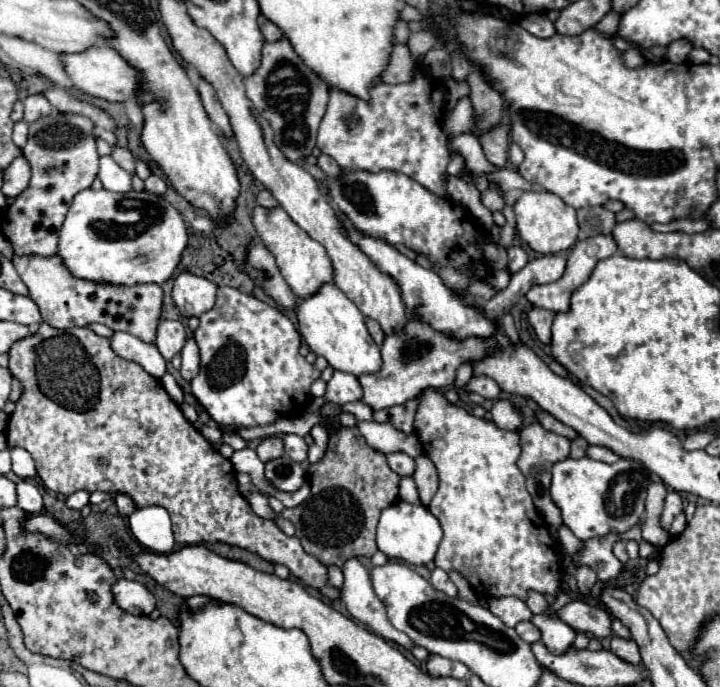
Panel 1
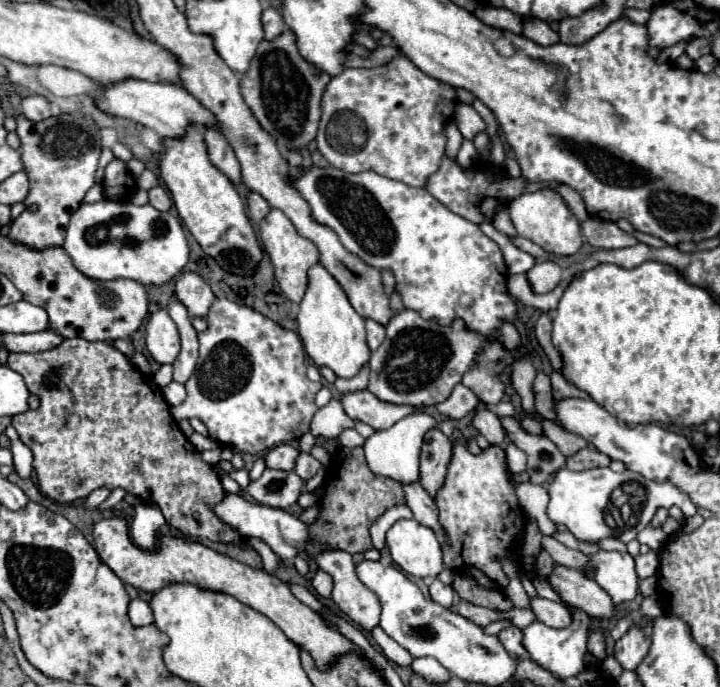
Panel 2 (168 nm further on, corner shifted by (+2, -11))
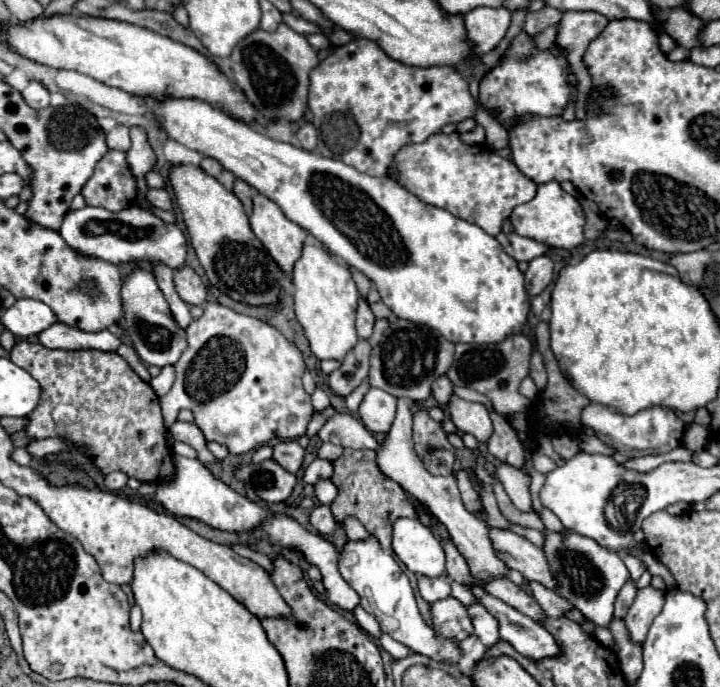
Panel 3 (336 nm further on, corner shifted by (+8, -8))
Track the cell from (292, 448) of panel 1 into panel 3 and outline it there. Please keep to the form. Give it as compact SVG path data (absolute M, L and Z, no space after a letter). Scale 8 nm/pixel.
M316 458L304 472L304 482L306 484L316 484L320 478L332 478L332 462Z

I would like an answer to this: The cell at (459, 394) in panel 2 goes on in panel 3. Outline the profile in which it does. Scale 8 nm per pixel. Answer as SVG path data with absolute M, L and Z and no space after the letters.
M440 376L438 380L434 380L432 394L434 394L434 398L438 400L440 406L446 406L448 400L450 400L450 396L452 396L452 384L450 384L450 380L446 376Z

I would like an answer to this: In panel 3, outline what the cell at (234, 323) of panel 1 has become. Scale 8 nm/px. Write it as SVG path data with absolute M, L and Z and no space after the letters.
M206 302L204 314L190 322L186 334L188 348L174 364L176 380L170 392L160 398L166 428L176 422L176 416L182 408L188 408L192 410L194 422L200 426L206 440L224 444L230 454L244 454L272 440L294 440L304 436L314 414L310 396L302 388L302 374L306 366L300 350L276 328L262 320L238 314L218 302Z

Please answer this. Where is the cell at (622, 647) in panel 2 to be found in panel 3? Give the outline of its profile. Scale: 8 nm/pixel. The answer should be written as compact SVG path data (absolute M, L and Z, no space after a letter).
M646 586L646 588L638 590L638 594L636 594L626 618L624 618L634 642L646 640L650 624L662 612L664 594L666 594L664 590L658 590L654 586Z

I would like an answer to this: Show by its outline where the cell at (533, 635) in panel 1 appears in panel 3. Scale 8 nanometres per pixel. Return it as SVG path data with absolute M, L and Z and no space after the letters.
M470 604L468 608L468 616L470 616L470 620L472 620L472 626L474 626L474 636L482 642L482 644L486 644L486 646L494 646L496 642L498 642L498 622L494 620L494 616L490 616L488 612L486 612L486 608L484 606L480 606L480 604Z

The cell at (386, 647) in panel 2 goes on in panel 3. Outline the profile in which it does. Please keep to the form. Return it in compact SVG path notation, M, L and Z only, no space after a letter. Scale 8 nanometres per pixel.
M356 606L356 608L352 610L352 614L354 614L358 626L360 626L364 632L368 632L368 634L374 636L374 638L380 638L380 626L378 626L378 622L374 620L374 616L370 616L362 606Z

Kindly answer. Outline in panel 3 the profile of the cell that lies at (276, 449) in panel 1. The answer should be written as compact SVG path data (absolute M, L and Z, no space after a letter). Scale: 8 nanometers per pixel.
M284 440L284 442L278 442L274 444L274 460L286 468L288 472L296 474L300 468L302 468L302 462L304 462L304 454L306 450L298 444L298 440Z

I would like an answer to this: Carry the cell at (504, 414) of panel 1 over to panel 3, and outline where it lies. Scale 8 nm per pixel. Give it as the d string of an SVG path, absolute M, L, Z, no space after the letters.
M450 396L450 402L446 408L450 412L450 420L456 424L458 430L472 434L478 442L486 442L490 438L492 420L486 406L462 400L458 396Z

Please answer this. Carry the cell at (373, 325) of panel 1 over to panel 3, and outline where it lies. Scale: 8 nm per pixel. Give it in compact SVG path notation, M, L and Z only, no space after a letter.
M364 298L358 300L358 312L356 312L356 330L358 330L358 336L360 338L370 338L372 334L372 326L374 326L374 314L370 310L370 306L366 304Z

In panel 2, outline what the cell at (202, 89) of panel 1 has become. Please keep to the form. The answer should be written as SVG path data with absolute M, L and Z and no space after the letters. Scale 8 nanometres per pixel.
M206 127L204 129L204 141L208 145L208 155L210 161L232 181L232 183L240 183L240 163L232 151L232 147L228 145L226 137L214 129L214 127Z

